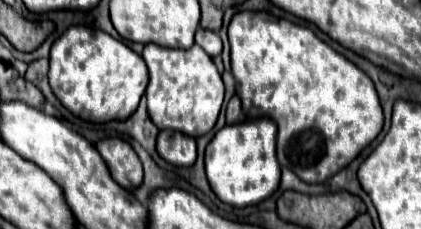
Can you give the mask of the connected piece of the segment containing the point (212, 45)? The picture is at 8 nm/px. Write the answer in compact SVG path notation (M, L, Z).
M198 28L198 32L196 32L196 44L198 44L208 56L212 56L212 58L222 52L222 40L220 40L212 30Z

